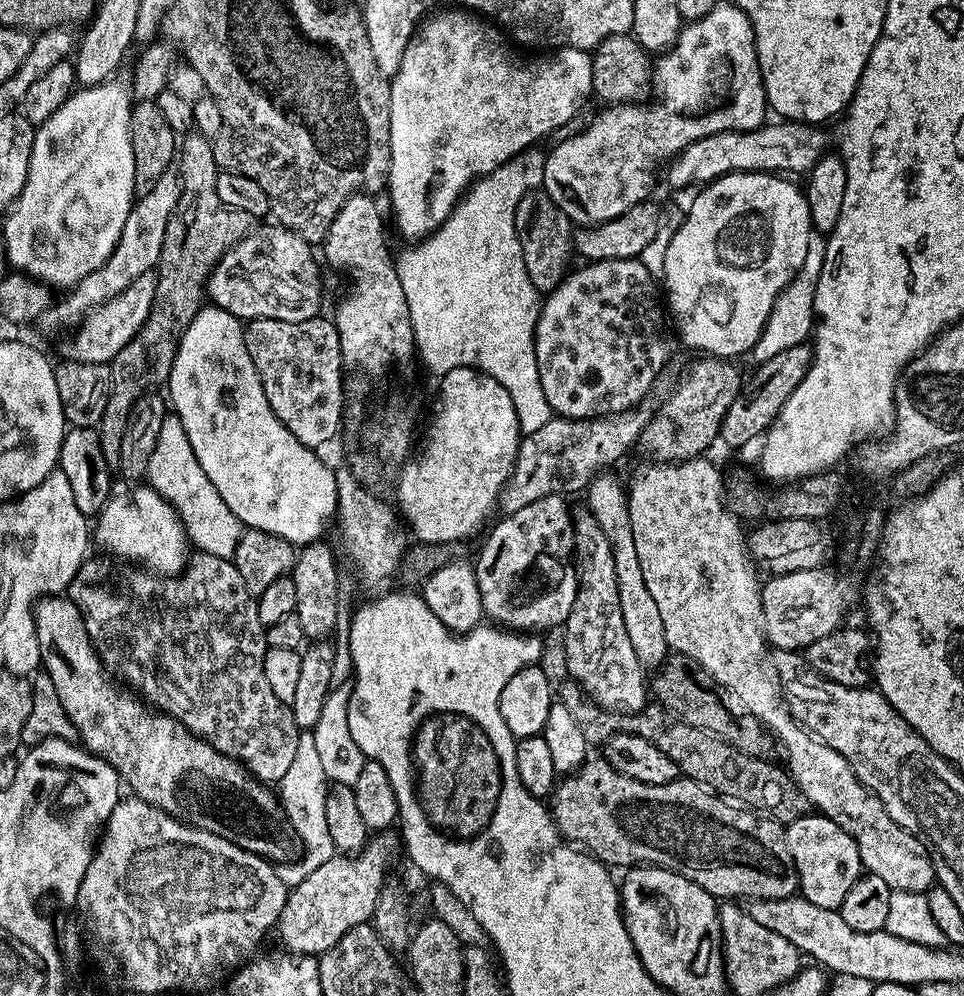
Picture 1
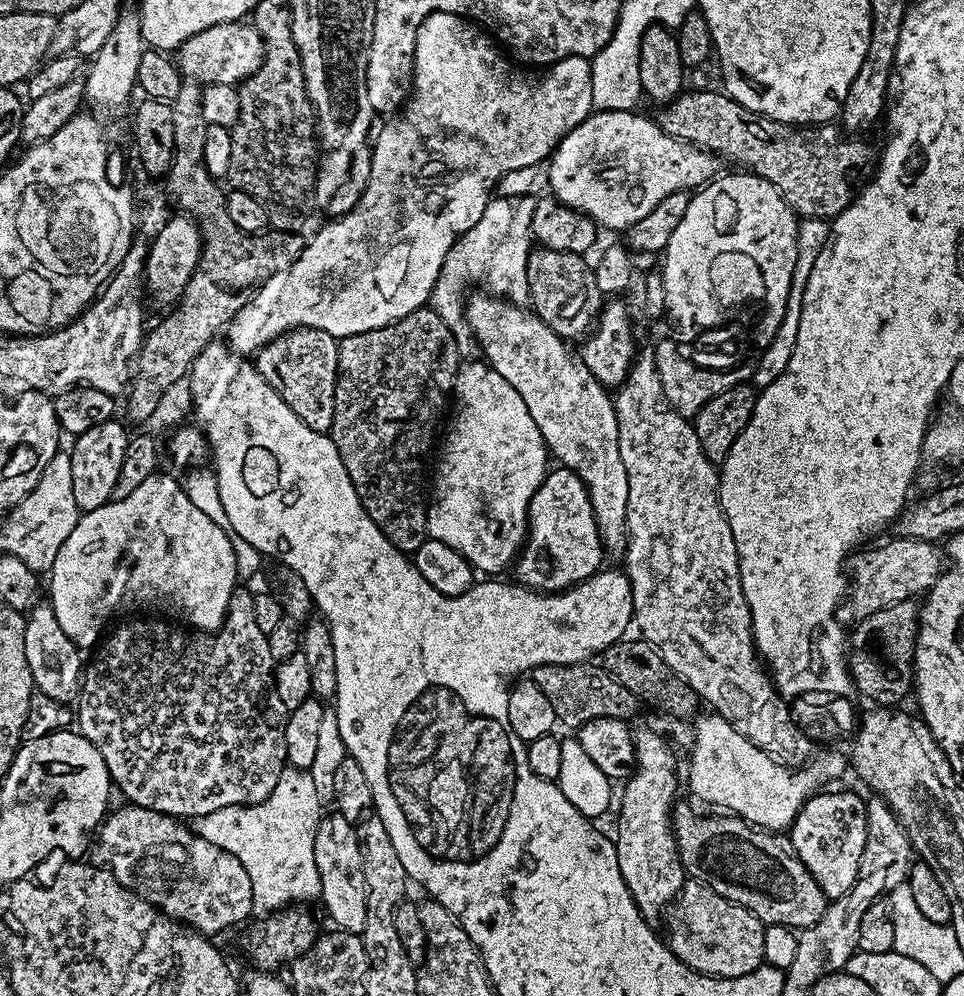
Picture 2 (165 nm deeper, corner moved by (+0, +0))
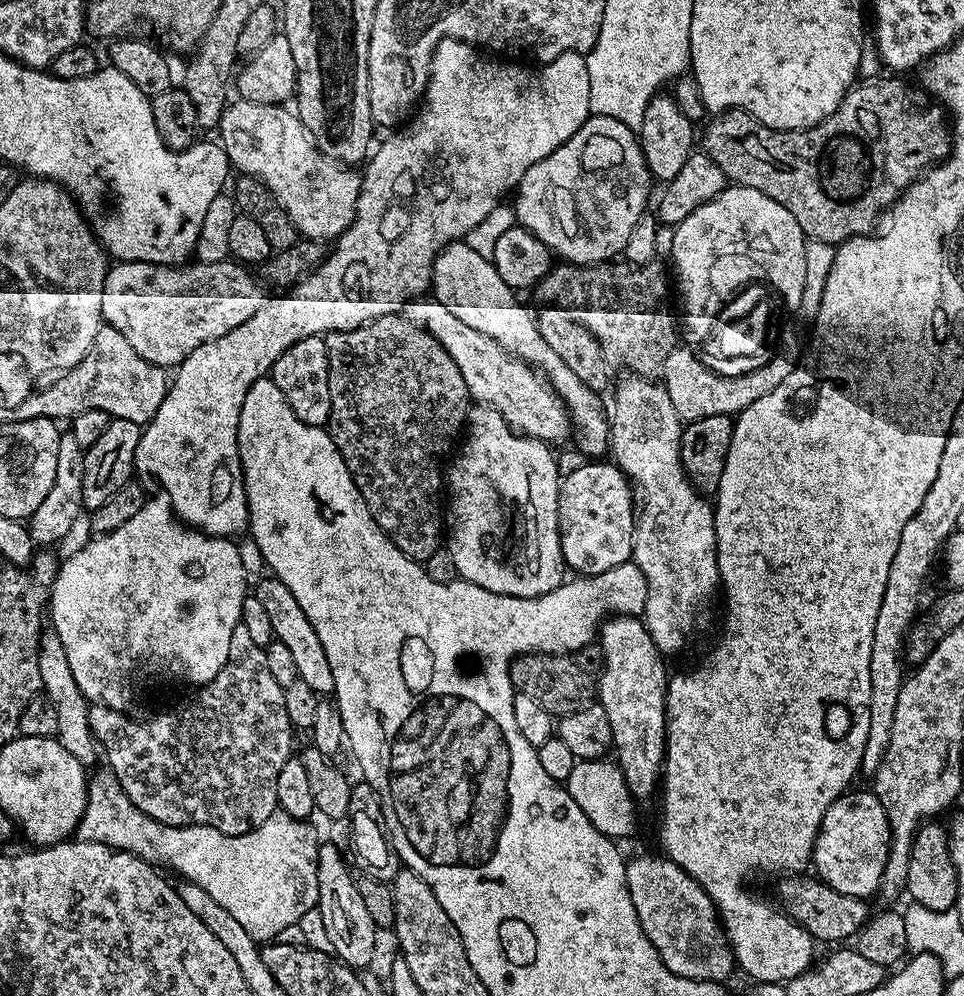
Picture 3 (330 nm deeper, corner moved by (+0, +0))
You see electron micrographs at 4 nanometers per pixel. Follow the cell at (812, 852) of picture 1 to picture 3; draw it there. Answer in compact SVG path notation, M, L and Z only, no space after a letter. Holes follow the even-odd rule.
M845 791L826 810L812 847L810 864L813 869L816 867L815 875L834 890L838 890L838 894L872 898L879 891L882 870L886 870L892 837L890 822L875 792L852 791Z

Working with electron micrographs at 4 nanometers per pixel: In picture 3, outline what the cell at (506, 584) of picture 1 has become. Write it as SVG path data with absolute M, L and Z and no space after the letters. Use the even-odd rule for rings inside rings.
M580 462L560 482L558 530L565 565L580 576L597 576L632 560L632 539L636 529L634 489L615 463Z

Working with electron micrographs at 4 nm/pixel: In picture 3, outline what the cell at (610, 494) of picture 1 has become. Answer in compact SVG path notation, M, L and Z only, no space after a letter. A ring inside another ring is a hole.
M466 242L448 244L438 254L432 267L431 295L450 314L454 314L466 326L486 334L486 338L494 338L498 346L502 346L510 354L532 365L551 384L552 389L559 394L568 418L572 422L572 432L576 444L580 447L581 457L600 458L610 448L610 416L603 404L601 393L590 390L586 382L581 382L570 371L570 366L554 354L554 349L546 343L546 338L536 325L537 313L530 312L526 305L519 300L517 293L498 274L489 257L478 254L478 250L470 250Z

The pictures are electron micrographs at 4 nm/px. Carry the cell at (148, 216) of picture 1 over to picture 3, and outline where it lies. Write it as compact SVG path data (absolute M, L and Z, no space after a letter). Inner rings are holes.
M101 326L82 362L59 373L52 382L49 388L41 387L15 405L15 419L46 418L68 422L86 410L102 410L110 418L143 426L158 414L158 406L162 406L162 398L168 392L170 376L165 369L139 356L118 330Z

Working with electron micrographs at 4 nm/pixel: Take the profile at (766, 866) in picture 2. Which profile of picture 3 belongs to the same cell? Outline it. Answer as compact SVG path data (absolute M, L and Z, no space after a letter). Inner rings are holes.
M792 874L780 884L780 904L779 907L790 917L791 920L796 921L812 935L813 941L820 942L820 940L842 940L838 942L848 942L855 937L870 915L869 901L867 899L851 896L850 894L838 894L838 890L834 890L825 884L819 878L811 878L807 880L807 875Z

